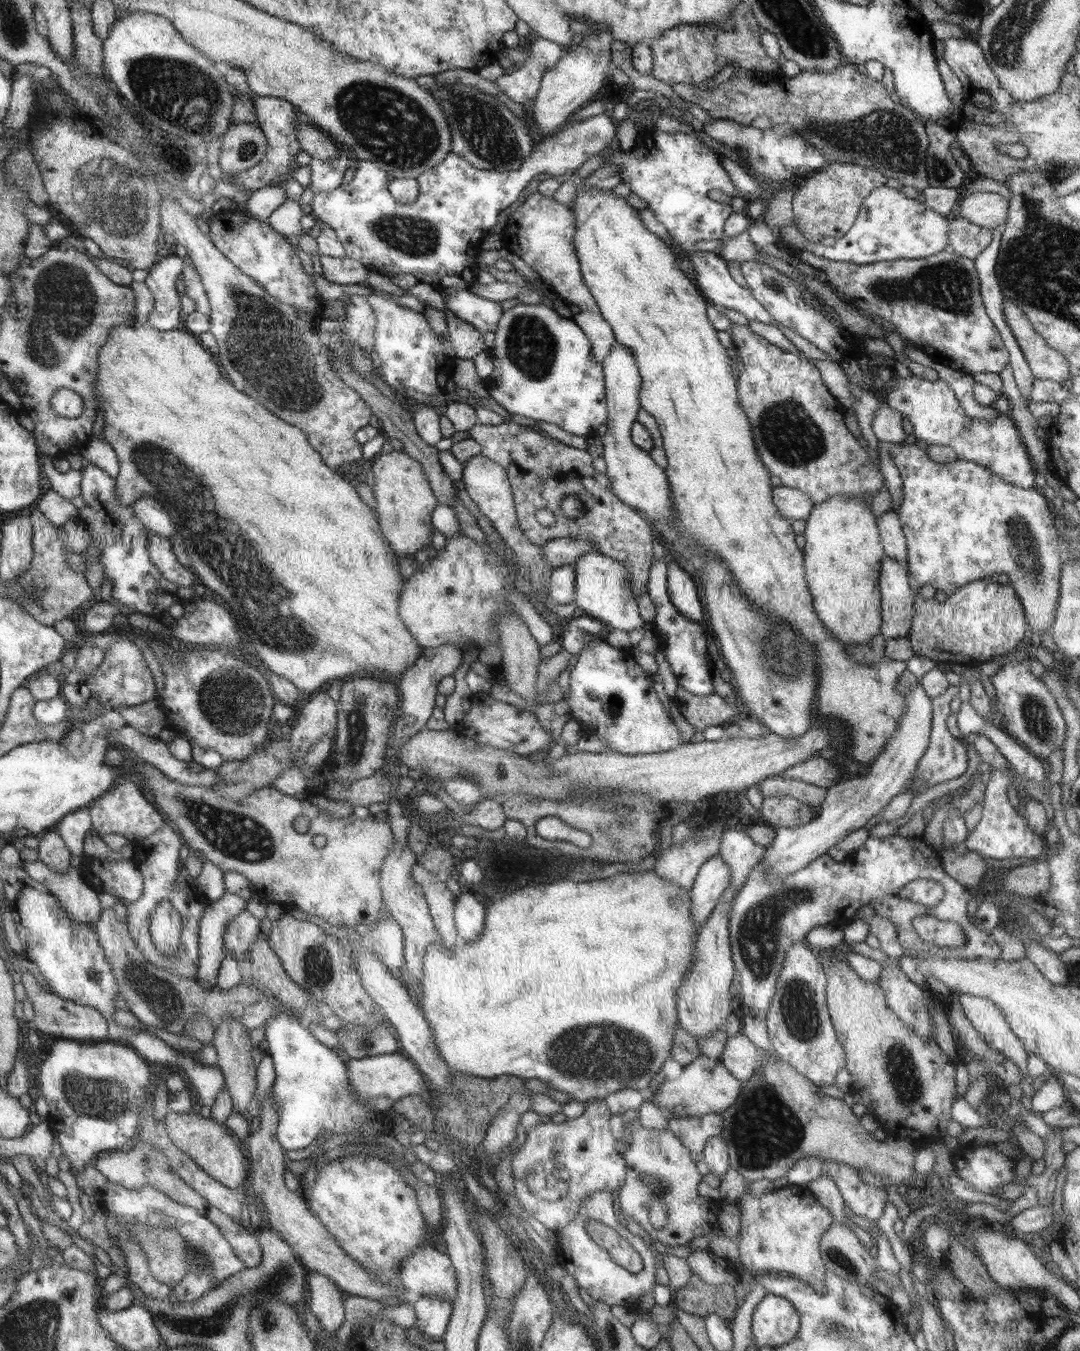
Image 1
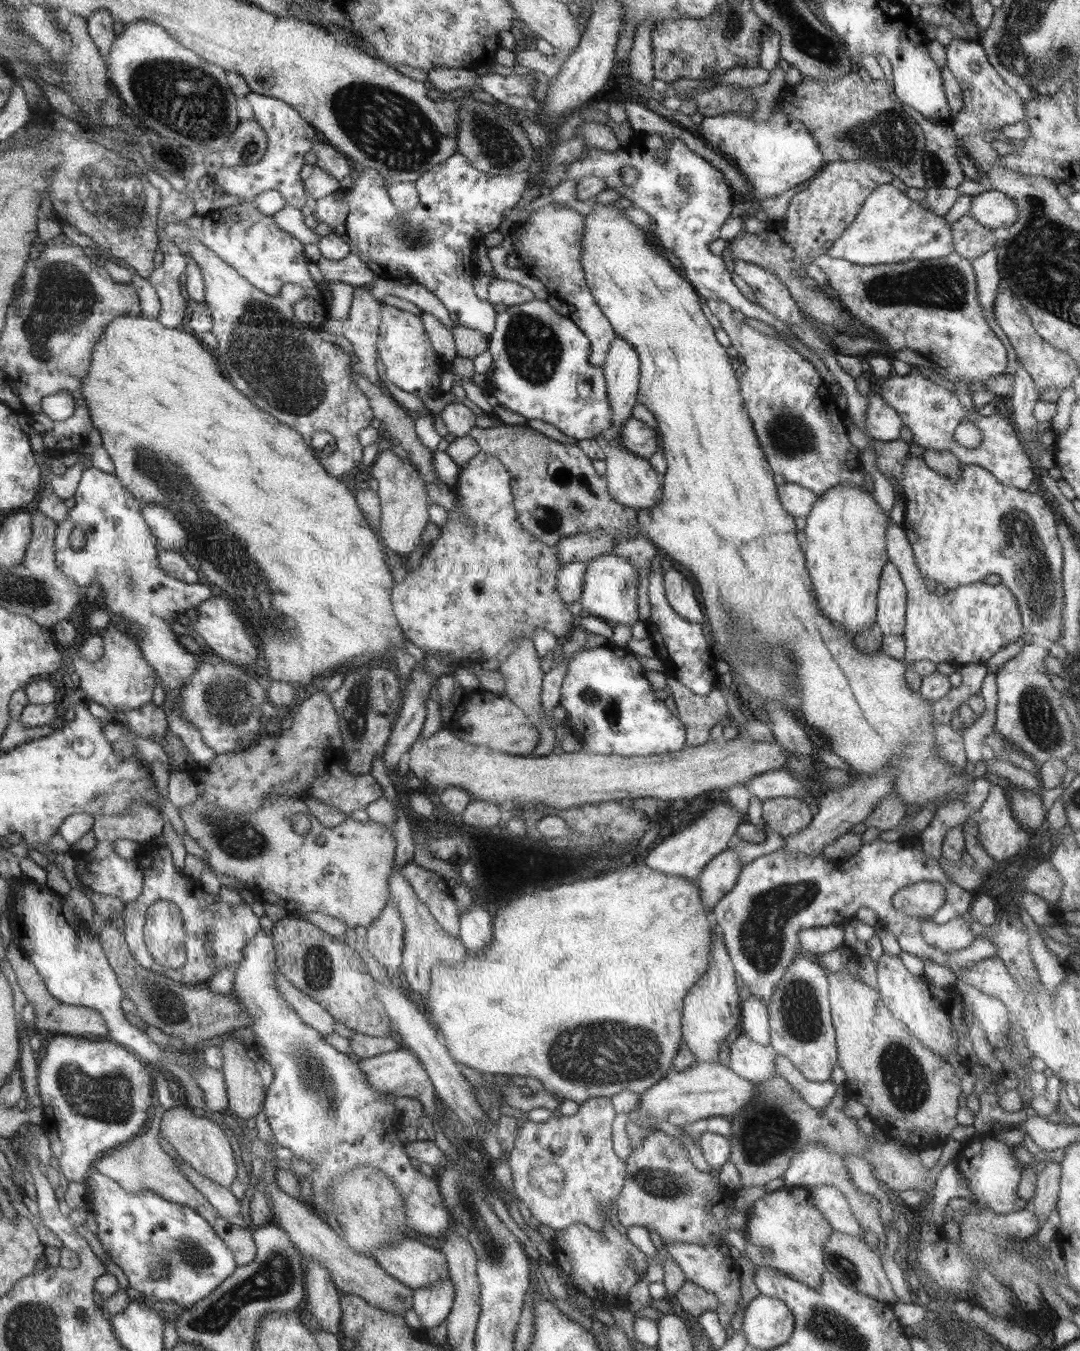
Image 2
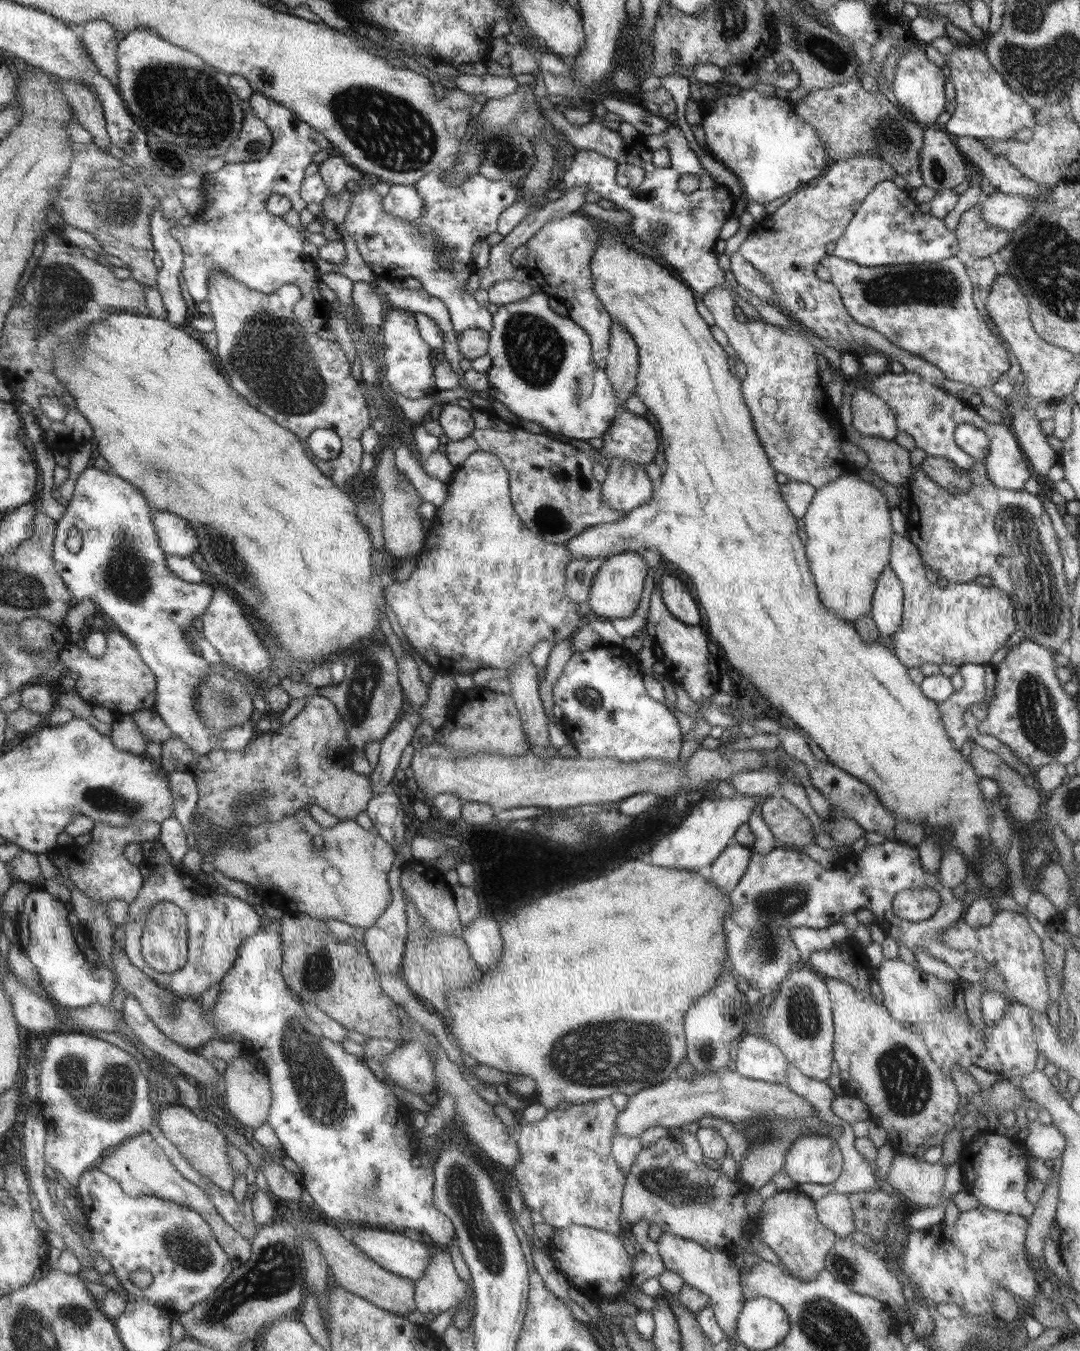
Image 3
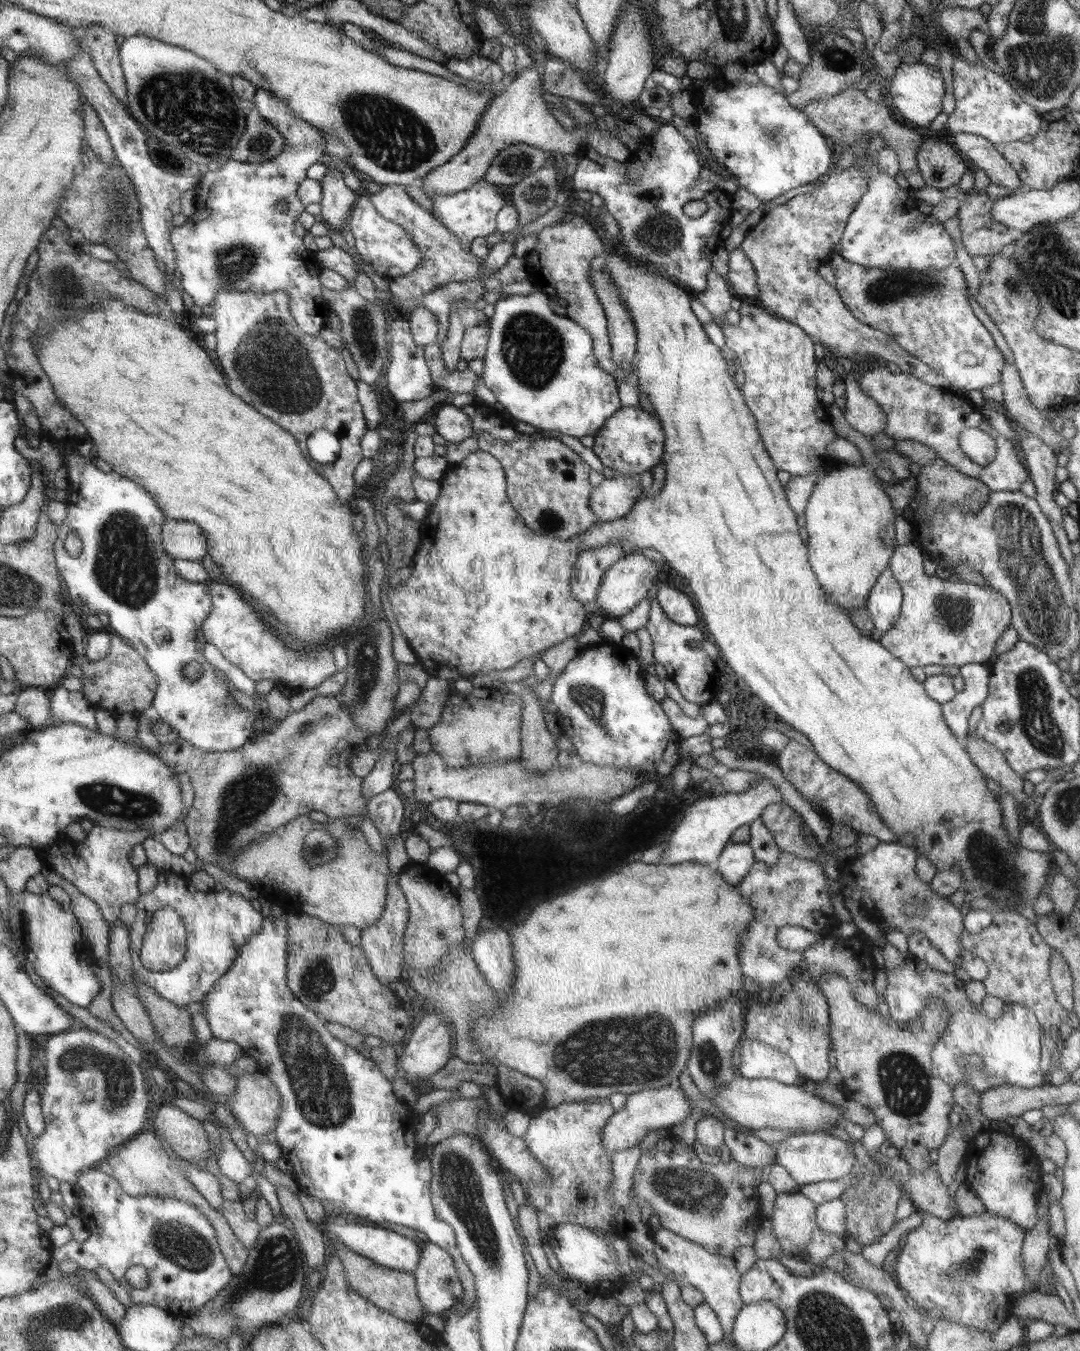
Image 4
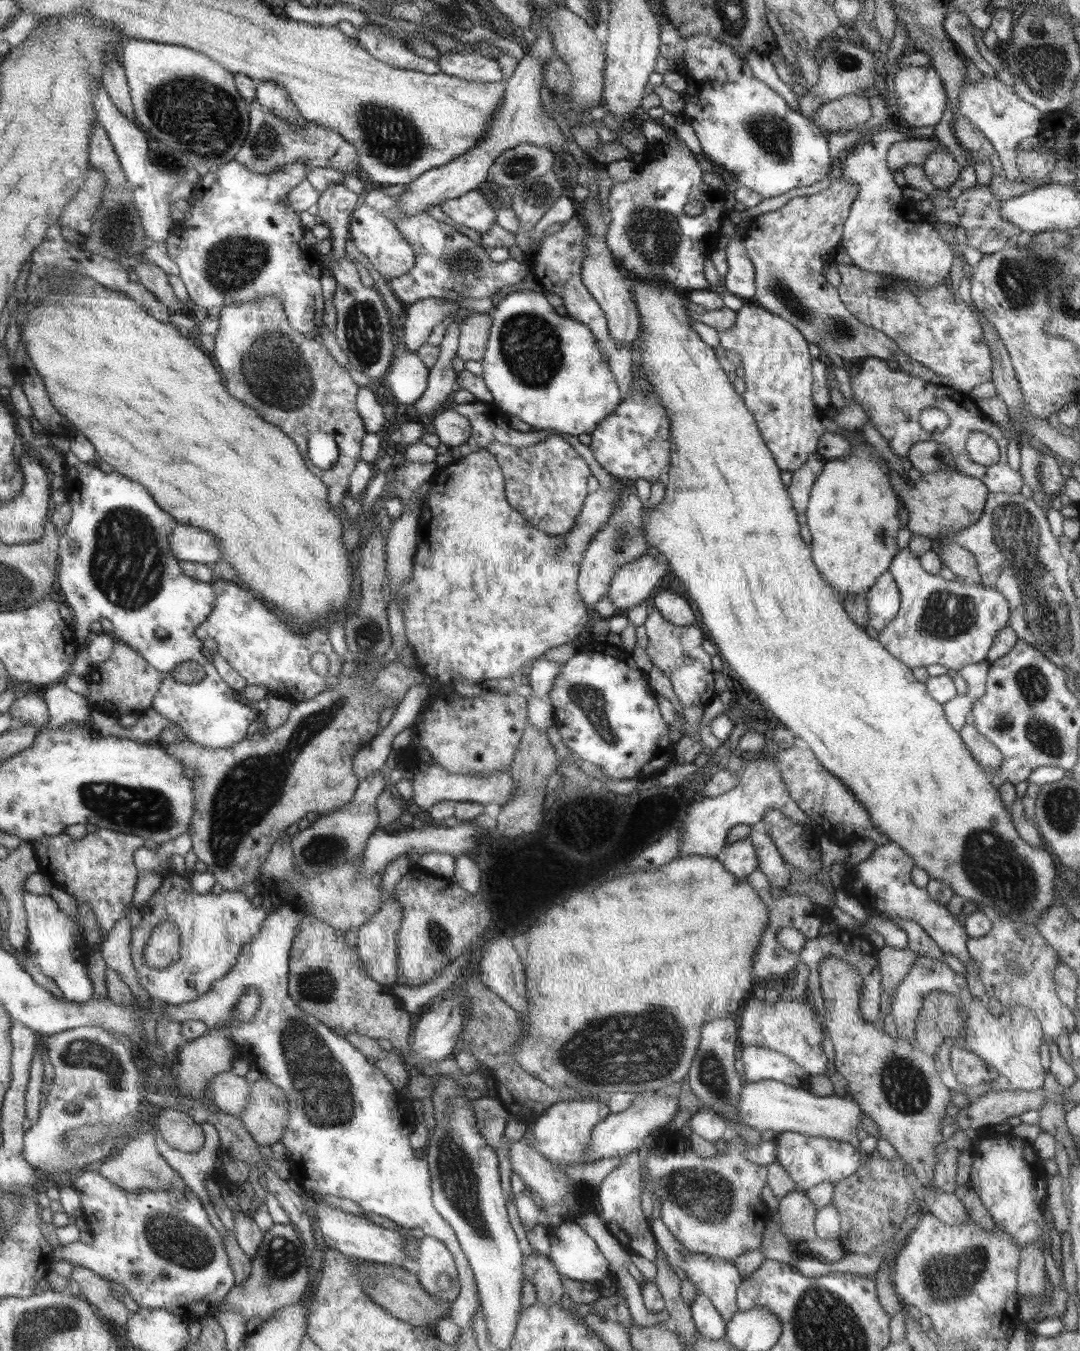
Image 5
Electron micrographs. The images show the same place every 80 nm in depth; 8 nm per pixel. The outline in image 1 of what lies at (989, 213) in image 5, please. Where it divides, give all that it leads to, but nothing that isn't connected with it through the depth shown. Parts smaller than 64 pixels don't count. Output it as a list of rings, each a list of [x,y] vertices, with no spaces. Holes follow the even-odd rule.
[[[960,216],[949,221],[949,250],[974,260],[991,243],[993,234]]]

